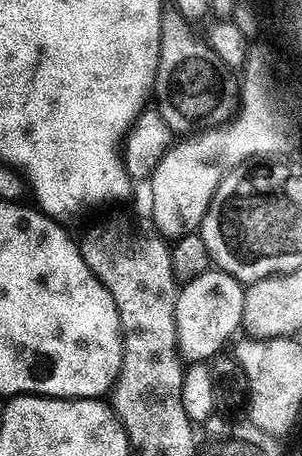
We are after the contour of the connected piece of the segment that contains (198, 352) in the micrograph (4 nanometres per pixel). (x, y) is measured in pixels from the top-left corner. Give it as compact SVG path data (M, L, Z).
M211 268L197 278L188 279L177 293L175 306L177 344L182 355L189 360L209 360L212 354L219 353L225 341L242 325L244 307L245 290L230 274Z

